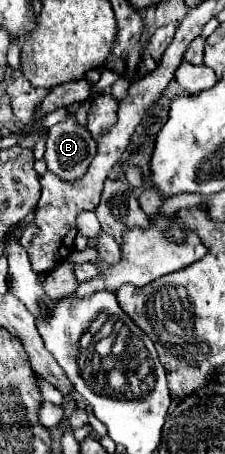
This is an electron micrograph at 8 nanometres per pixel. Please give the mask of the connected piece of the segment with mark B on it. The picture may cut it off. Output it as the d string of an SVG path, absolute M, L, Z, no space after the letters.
M69 117L47 131L47 169L65 181L83 177L95 153L95 139L87 133L87 127L75 123L75 117Z

